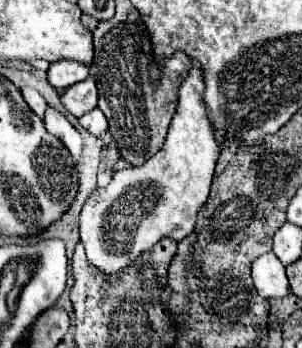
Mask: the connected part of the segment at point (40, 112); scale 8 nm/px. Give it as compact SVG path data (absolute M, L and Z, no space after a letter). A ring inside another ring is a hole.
M23 87L23 89L21 89L21 95L23 95L25 103L33 109L33 113L35 113L39 119L43 119L43 117L45 117L45 109L47 109L47 101L43 99L43 95L41 95L39 91L31 89L31 87Z

